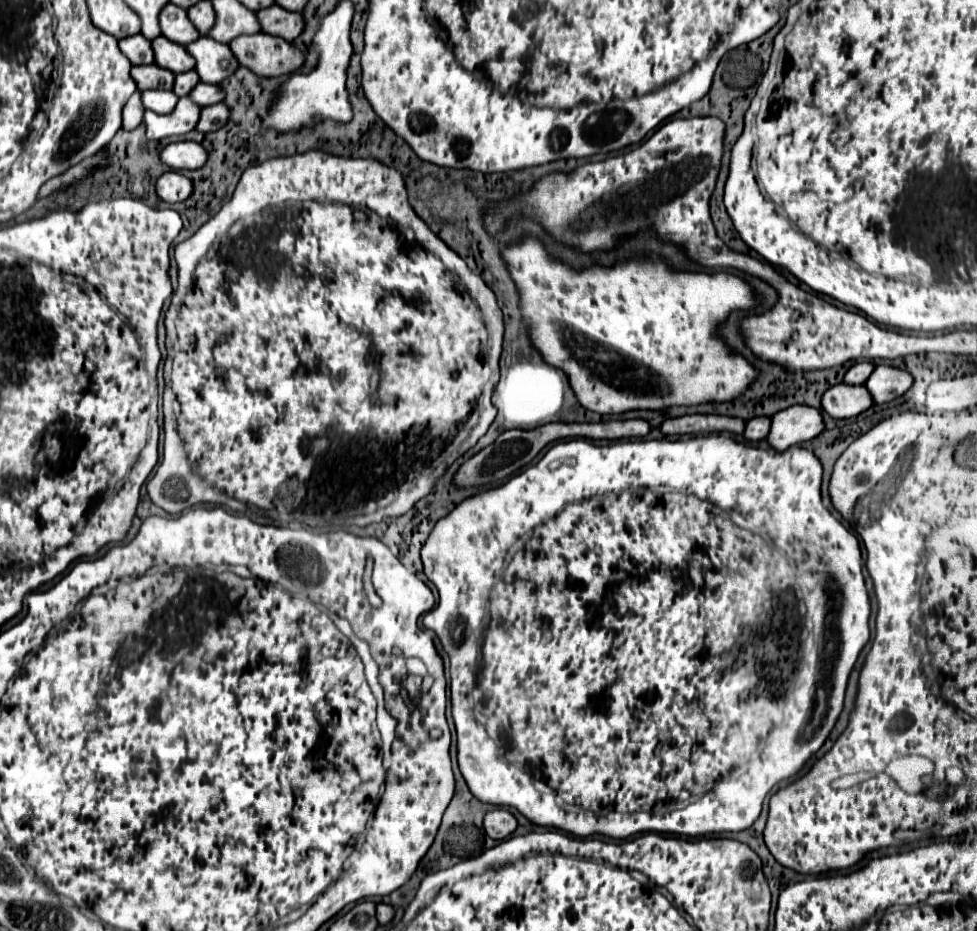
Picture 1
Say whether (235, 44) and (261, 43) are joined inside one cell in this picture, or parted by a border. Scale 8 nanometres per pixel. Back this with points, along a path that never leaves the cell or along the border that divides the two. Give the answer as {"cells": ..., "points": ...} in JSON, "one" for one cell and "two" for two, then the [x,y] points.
{"cells":"one","points":[[248,39]]}

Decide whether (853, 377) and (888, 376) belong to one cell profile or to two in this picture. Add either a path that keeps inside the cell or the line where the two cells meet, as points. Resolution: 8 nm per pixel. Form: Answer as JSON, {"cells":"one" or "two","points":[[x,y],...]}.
{"cells":"two","points":[[865,385],[866,381],[868,380],[868,377],[870,377],[872,371],[874,371],[876,363]]}

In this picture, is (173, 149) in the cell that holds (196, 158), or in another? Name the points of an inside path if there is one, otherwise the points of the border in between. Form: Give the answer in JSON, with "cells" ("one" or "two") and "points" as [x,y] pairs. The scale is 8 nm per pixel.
{"cells":"one","points":[[186,150]]}

